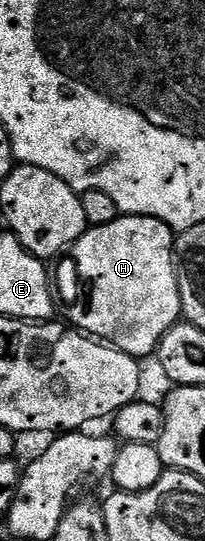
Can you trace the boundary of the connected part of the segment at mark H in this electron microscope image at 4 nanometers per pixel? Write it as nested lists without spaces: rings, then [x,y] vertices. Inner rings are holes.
[[[118,216],[111,224],[102,226],[89,226],[80,240],[74,242],[71,247],[73,262],[77,265],[77,274],[81,277],[81,299],[73,306],[72,325],[76,329],[100,340],[102,343],[114,346],[117,350],[127,352],[132,358],[145,360],[145,357],[156,355],[157,347],[161,345],[163,336],[173,326],[178,325],[182,317],[181,312],[181,293],[177,283],[177,267],[175,265],[175,234],[169,229],[167,224],[163,224],[154,218],[135,218],[132,216]]]

